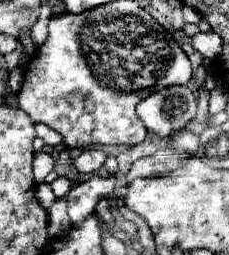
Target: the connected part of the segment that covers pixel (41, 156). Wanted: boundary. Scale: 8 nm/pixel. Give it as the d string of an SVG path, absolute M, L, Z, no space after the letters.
M40 151L34 155L34 181L42 183L46 179L46 175L54 169L54 157Z

